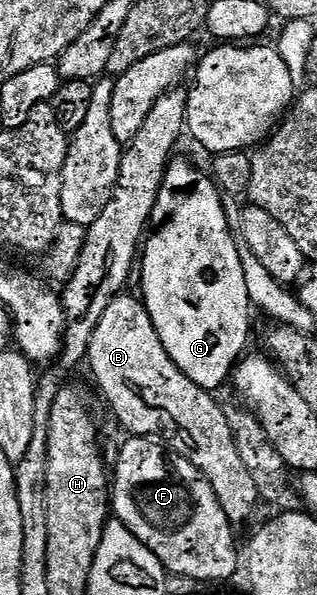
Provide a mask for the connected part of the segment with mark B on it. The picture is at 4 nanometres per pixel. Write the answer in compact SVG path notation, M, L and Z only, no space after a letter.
M120 294L106 306L93 330L91 344L86 352L86 359L91 360L91 372L95 375L112 414L119 419L120 426L127 434L148 438L162 437L170 451L176 456L184 456L207 479L209 486L213 486L213 494L217 494L217 502L221 502L221 510L225 510L225 518L229 518L233 526L240 526L239 524L245 523L254 514L255 507L260 507L261 501L249 470L245 470L245 462L241 462L241 454L237 454L229 422L223 413L223 404L215 401L208 389L197 387L172 362L153 326L151 315L136 297L135 300L127 294Z

